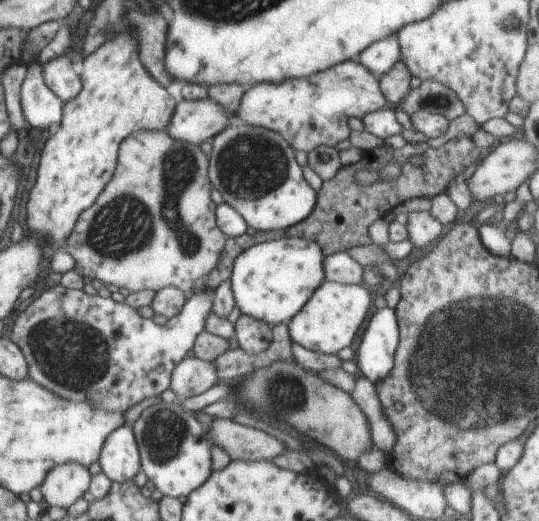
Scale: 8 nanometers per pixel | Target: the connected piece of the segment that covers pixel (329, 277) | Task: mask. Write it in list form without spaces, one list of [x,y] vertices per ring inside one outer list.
[[[336,252],[323,262],[325,281],[342,284],[362,284],[363,266],[349,255],[349,252]]]

